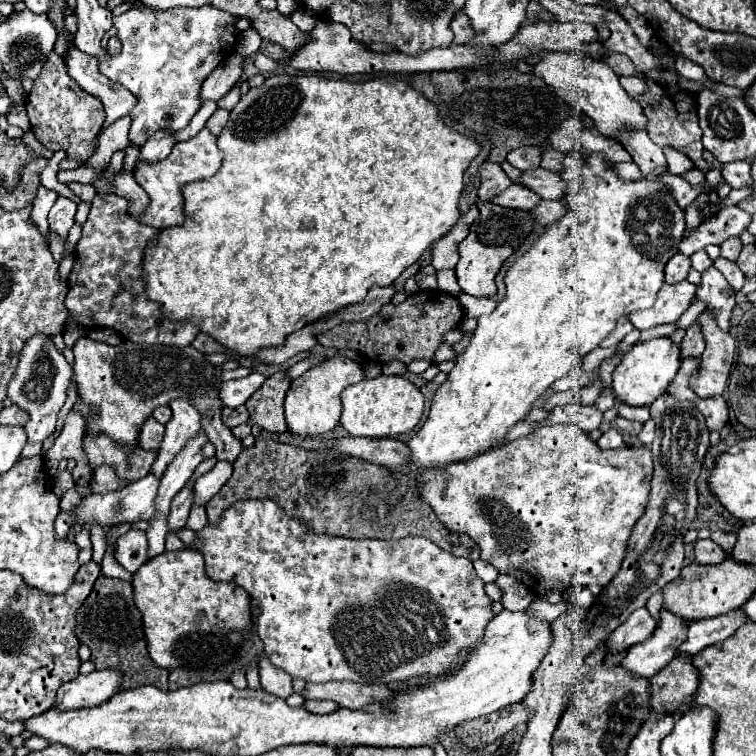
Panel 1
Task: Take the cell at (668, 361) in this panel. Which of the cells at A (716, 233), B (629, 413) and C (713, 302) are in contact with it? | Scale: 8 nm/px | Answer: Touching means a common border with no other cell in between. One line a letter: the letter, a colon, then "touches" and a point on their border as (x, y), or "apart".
A: apart
B: touches (634, 406)
C: apart

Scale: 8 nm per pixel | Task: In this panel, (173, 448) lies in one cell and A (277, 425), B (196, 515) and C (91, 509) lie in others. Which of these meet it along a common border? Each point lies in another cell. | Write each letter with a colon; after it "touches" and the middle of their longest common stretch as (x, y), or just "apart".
A: apart
B: apart
C: touches (154, 475)

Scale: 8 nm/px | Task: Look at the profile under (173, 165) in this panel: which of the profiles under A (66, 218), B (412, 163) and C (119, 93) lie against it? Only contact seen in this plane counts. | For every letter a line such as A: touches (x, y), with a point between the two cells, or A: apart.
A: apart
B: touches (192, 181)
C: apart

